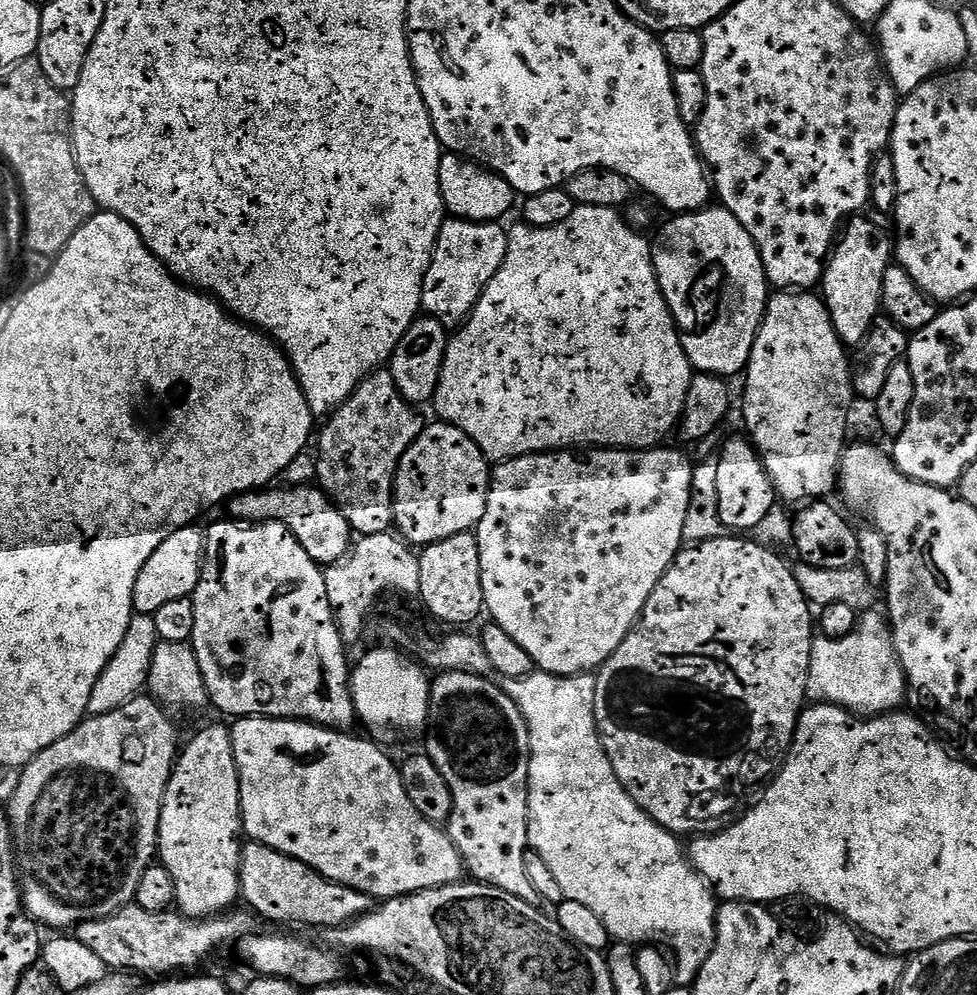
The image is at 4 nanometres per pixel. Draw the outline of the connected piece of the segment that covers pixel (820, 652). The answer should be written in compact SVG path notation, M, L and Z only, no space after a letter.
M873 610L863 613L859 617L856 629L842 638L835 640L820 634L813 639L806 693L809 701L836 704L840 708L848 709L849 712L871 718L897 711L903 705L900 703L906 700L908 695L908 679L904 676L904 670L895 650L891 623L883 611Z

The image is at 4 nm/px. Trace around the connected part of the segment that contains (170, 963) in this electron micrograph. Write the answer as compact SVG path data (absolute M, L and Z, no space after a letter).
M136 903L107 916L104 920L87 920L76 925L74 938L82 942L82 946L94 950L102 962L110 970L117 972L164 972L160 974L176 974L179 968L196 970L200 963L211 952L219 948L235 946L242 938L257 935L258 917L251 910L236 912L229 910L218 916L193 918L185 916L176 910L166 912L151 912L142 910Z

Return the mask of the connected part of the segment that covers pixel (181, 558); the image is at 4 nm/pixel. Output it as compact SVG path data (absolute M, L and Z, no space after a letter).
M189 526L182 530L174 530L154 554L150 554L150 562L142 566L142 574L138 574L138 582L134 582L133 609L141 616L155 616L166 602L187 600L195 592L200 581L200 565L204 562L205 533L199 527Z

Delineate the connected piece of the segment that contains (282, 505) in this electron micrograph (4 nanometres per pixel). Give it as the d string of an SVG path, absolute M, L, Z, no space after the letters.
M288 486L285 492L253 490L239 493L227 501L227 515L237 522L263 522L279 520L298 538L302 550L321 566L338 564L348 555L353 543L352 528L331 499L316 486Z

